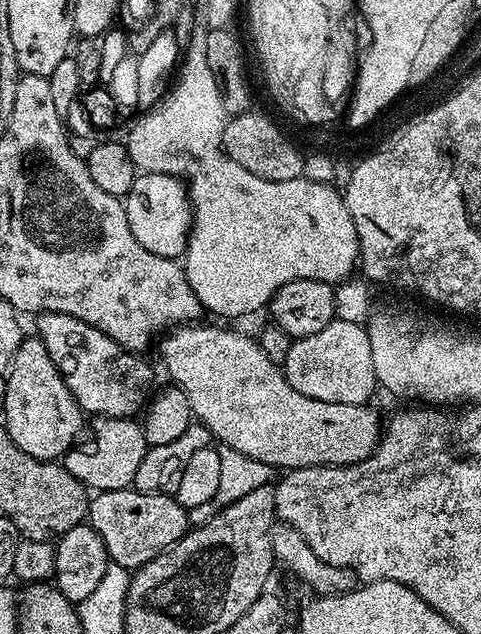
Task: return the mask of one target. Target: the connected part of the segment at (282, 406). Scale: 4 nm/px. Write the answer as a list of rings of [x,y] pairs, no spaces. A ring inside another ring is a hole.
[[[190,322],[184,326],[177,326],[168,333],[169,336],[165,341],[162,339],[161,344],[161,360],[165,363],[165,368],[169,371],[169,376],[174,385],[180,386],[185,391],[187,398],[191,402],[191,410],[194,417],[200,423],[209,429],[212,439],[219,441],[226,448],[234,448],[241,454],[245,454],[247,458],[253,458],[256,462],[267,463],[274,470],[292,470],[295,468],[320,468],[322,466],[340,466],[342,464],[358,464],[377,451],[377,443],[381,441],[383,431],[383,420],[377,417],[377,412],[373,406],[369,404],[336,404],[335,402],[319,402],[315,398],[307,398],[303,394],[299,394],[299,390],[295,390],[287,382],[284,371],[275,362],[271,362],[271,358],[267,358],[267,354],[263,354],[260,343],[256,339],[253,340],[249,336],[244,336],[241,332],[236,332],[233,328],[216,328],[213,324],[205,324],[206,322]]]

